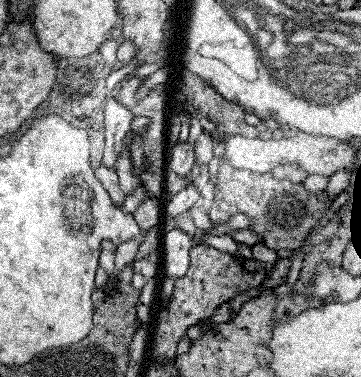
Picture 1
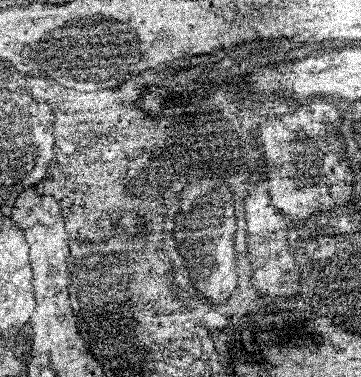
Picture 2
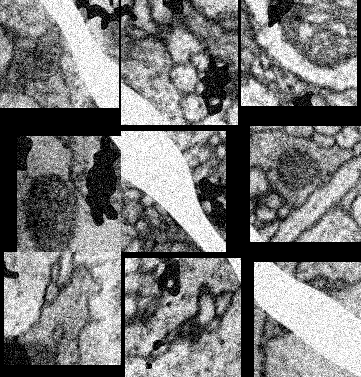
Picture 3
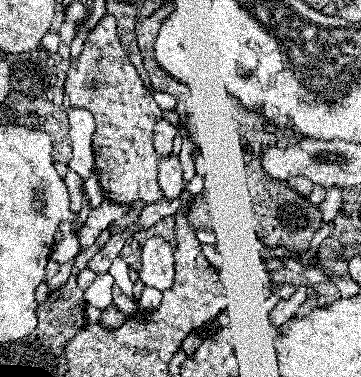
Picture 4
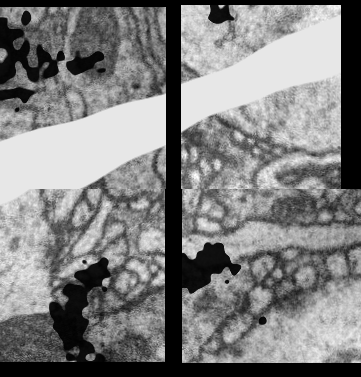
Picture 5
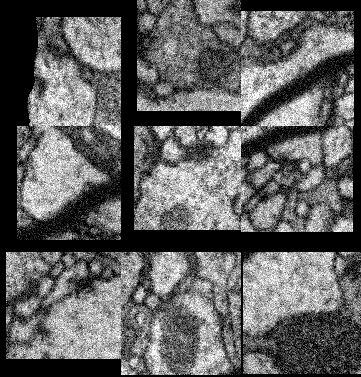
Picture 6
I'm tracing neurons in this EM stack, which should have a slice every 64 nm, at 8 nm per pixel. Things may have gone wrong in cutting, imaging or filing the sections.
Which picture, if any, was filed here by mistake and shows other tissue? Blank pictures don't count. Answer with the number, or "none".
2

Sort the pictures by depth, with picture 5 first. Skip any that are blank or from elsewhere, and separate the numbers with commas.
5, 6, 4, 1, 3

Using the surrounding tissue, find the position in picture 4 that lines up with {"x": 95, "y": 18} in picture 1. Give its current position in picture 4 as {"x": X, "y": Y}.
{"x": 40, "y": 13}

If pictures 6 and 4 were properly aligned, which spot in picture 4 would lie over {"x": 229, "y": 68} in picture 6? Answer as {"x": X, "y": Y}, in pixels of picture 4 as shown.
{"x": 303, "y": 220}

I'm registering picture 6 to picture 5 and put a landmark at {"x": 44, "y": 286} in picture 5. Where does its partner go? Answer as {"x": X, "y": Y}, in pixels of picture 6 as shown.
{"x": 326, "y": 269}

